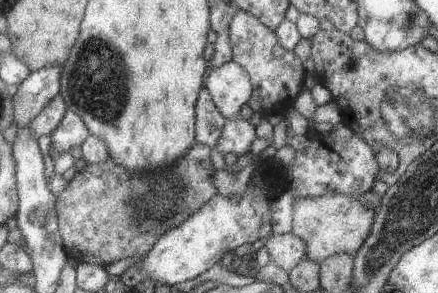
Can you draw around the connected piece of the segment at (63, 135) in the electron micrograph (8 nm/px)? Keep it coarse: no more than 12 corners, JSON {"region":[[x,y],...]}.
{"region":[[66,110],[51,140],[49,156],[69,151],[89,136],[82,120]]}

